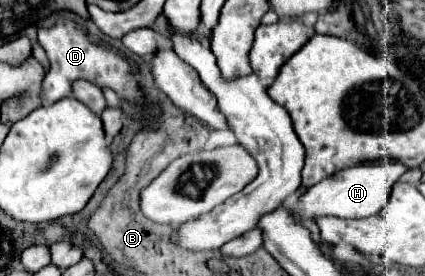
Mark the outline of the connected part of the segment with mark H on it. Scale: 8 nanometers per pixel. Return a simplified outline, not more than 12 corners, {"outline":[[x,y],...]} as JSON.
{"outline":[[397,161],[347,167],[307,187],[287,207],[301,223],[361,219],[385,207],[409,167]]}

